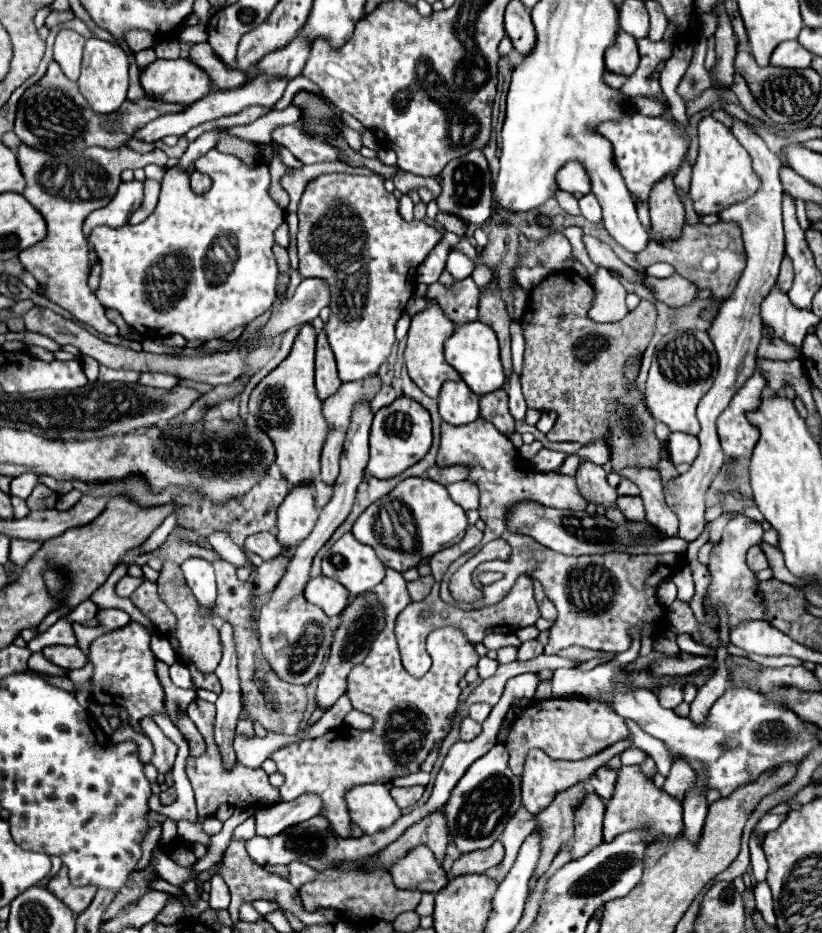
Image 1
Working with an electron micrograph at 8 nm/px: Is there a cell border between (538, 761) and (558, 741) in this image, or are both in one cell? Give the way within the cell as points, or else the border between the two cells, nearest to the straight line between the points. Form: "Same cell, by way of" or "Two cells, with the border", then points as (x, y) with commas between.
Two cells, with the border (520, 777), (524, 772), (527, 754), (532, 749), (542, 750), (555, 760), (579, 761), (597, 755), (605, 750), (605, 748), (623, 741)

